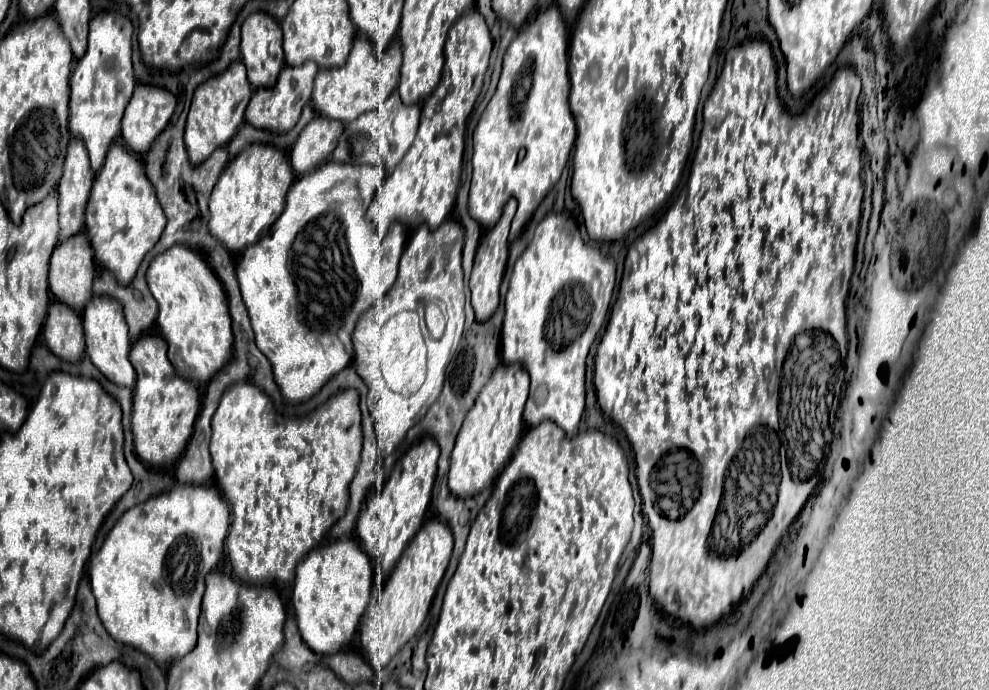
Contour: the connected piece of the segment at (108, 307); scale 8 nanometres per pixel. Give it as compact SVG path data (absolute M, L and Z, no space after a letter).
M94 296L88 302L88 310L82 314L84 320L84 334L86 334L86 354L90 356L92 364L112 382L118 386L134 386L136 372L128 360L130 352L130 338L128 338L128 324L124 322L124 310L120 302L106 302L106 298Z

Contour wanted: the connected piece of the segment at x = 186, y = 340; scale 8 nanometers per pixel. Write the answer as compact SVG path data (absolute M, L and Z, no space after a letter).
M176 244L158 254L146 274L148 288L158 302L158 326L168 342L168 358L182 378L204 384L220 370L232 354L232 320L228 300L204 256L188 246Z

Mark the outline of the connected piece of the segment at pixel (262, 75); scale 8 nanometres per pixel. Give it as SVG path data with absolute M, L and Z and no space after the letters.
M266 12L250 14L242 24L240 54L252 86L274 86L276 76L284 66L278 20Z

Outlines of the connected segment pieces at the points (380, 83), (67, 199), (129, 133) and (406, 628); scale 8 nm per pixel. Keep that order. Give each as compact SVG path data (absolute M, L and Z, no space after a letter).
M356 34L352 52L344 66L340 68L328 68L320 70L314 80L314 92L312 92L312 106L328 118L342 120L344 124L356 120L360 114L368 110L376 110L386 102L390 92L396 88L400 78L400 64L402 64L402 46L398 38L394 38L388 46L388 50L378 56L376 50L372 50L372 42L368 38L360 38Z
M72 138L64 160L64 174L58 182L60 198L60 242L84 228L84 206L92 188L94 170L86 154L84 142Z
M136 84L132 102L128 102L128 110L124 110L124 144L134 152L144 154L154 142L154 138L170 122L174 106L176 98L166 88L158 88L152 84Z
M432 518L422 524L422 528L416 532L416 538L412 538L412 542L408 544L408 550L404 550L404 554L400 556L396 570L392 570L392 578L388 578L380 594L378 606L368 610L364 620L360 622L360 642L374 668L382 670L426 620L430 602L450 562L452 546L454 540L450 526L438 518Z

